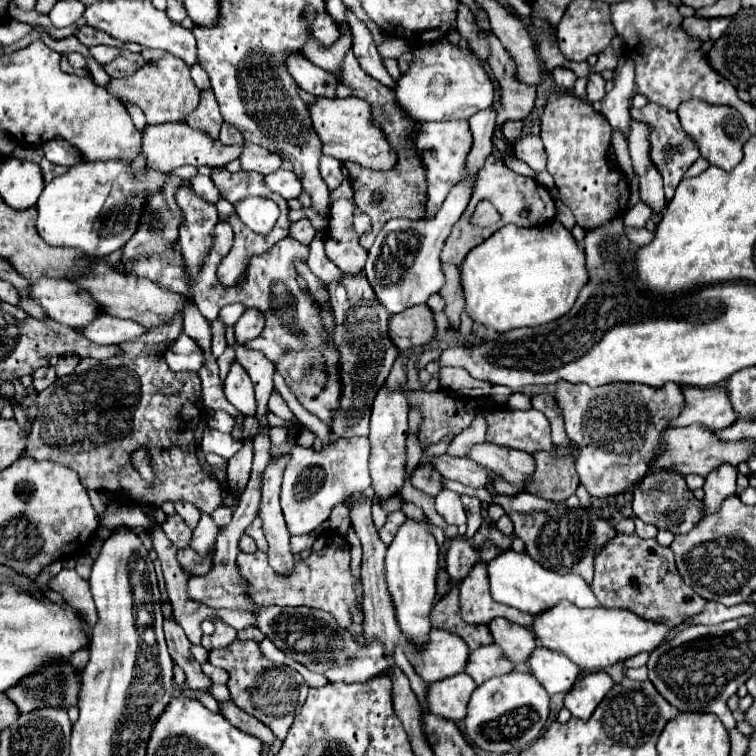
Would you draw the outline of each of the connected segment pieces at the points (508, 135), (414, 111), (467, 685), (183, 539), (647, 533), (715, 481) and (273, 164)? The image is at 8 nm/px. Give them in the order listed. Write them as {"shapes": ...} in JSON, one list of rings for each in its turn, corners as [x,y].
{"shapes":[[[[510,121],[506,127],[502,127],[502,135],[504,135],[504,139],[508,141],[508,143],[512,143],[512,141],[516,141],[518,139],[518,135],[520,135],[520,131],[522,131],[522,121]]],[[[448,39],[418,45],[414,49],[414,63],[408,73],[398,79],[398,89],[394,89],[394,93],[402,109],[406,109],[410,117],[418,117],[420,123],[470,119],[494,101],[494,87],[482,61],[478,61],[470,51],[452,45]]],[[[466,673],[452,675],[438,683],[432,683],[428,689],[430,713],[436,713],[452,721],[462,721],[466,717],[466,705],[474,689],[476,683]]],[[[178,513],[166,517],[166,521],[162,523],[162,529],[164,529],[166,537],[168,537],[178,549],[188,547],[188,543],[190,543],[190,535],[192,535],[192,529],[182,521],[182,517],[180,517]]],[[[634,519],[634,523],[636,523],[636,535],[638,535],[638,537],[642,537],[642,539],[652,539],[652,537],[656,537],[658,529],[656,529],[654,525],[648,525],[648,523],[638,521],[638,519]]],[[[722,465],[714,473],[706,475],[706,483],[702,487],[704,489],[702,517],[716,513],[722,501],[736,493],[736,475],[738,471],[732,465]]],[[[244,145],[244,151],[242,151],[242,157],[240,157],[240,163],[242,163],[242,169],[244,171],[256,171],[256,173],[262,173],[262,175],[270,175],[274,171],[278,171],[282,167],[282,157],[278,153],[272,153],[260,145]]]]}

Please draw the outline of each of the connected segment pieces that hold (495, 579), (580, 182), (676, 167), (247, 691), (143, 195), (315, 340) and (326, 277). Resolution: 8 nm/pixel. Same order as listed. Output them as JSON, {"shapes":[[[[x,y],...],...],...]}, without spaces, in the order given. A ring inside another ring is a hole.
{"shapes":[[[[510,549],[510,551],[498,555],[496,559],[492,559],[488,563],[488,573],[490,573],[490,589],[492,589],[494,601],[516,607],[530,615],[540,615],[542,611],[552,609],[562,599],[568,599],[570,603],[574,603],[578,607],[598,607],[600,605],[598,599],[594,597],[590,585],[582,577],[572,575],[572,573],[558,575],[554,571],[546,571],[536,561],[532,561],[530,555],[526,555],[526,553],[516,553]]],[[[572,93],[548,95],[542,115],[542,141],[548,153],[548,173],[560,191],[580,227],[586,231],[604,225],[614,217],[622,217],[628,205],[628,181],[620,171],[614,171],[606,159],[612,129],[604,115],[600,115],[588,101]]],[[[648,103],[642,109],[632,109],[632,117],[634,117],[634,121],[640,121],[640,123],[646,123],[648,127],[652,127],[652,131],[650,131],[650,161],[660,171],[660,175],[664,179],[666,199],[670,201],[674,197],[674,189],[682,181],[686,169],[700,157],[700,151],[698,151],[696,143],[684,133],[684,129],[678,121],[678,115],[674,111],[668,111],[666,107],[656,105],[656,103]]],[[[234,641],[226,649],[214,649],[210,651],[210,663],[216,667],[222,667],[230,673],[228,689],[232,701],[246,711],[248,715],[254,715],[258,721],[268,725],[272,733],[284,741],[286,733],[296,717],[296,713],[302,709],[308,693],[308,685],[302,679],[302,675],[286,665],[276,665],[270,659],[266,659],[260,651],[258,641]]],[[[90,161],[70,167],[64,175],[52,179],[38,203],[38,233],[48,245],[84,249],[88,255],[110,255],[122,249],[138,229],[140,215],[148,199],[160,193],[166,185],[168,173],[142,167],[134,177],[130,175],[132,161]]],[[[220,221],[214,227],[214,239],[212,247],[204,257],[202,269],[196,273],[196,277],[190,281],[186,261],[176,247],[168,247],[162,253],[156,255],[142,255],[134,259],[124,261],[126,273],[148,277],[156,285],[162,285],[164,289],[174,289],[176,293],[182,293],[190,297],[200,313],[210,319],[210,315],[218,315],[218,311],[228,305],[228,301],[244,303],[248,307],[256,307],[266,317],[264,331],[254,339],[248,341],[244,347],[256,349],[264,353],[278,369],[278,373],[284,377],[286,385],[292,389],[292,393],[298,397],[298,401],[316,417],[320,417],[326,425],[330,425],[334,415],[334,405],[338,405],[340,397],[340,385],[338,385],[338,353],[334,353],[334,343],[326,341],[326,333],[320,323],[320,315],[314,307],[312,297],[304,295],[296,283],[296,269],[294,269],[294,257],[306,257],[308,247],[298,243],[292,237],[280,239],[272,249],[268,249],[262,255],[256,255],[250,259],[248,265],[248,279],[244,287],[224,287],[216,277],[218,263],[226,257],[226,253],[232,249],[232,229],[228,223]],[[284,349],[290,349],[290,353],[284,353]]],[[[322,231],[316,233],[316,237],[310,245],[308,267],[326,285],[342,281],[342,271],[324,253],[324,233]]]]}

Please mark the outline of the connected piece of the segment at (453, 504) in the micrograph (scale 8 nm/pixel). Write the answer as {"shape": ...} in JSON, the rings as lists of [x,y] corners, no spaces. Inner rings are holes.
{"shape":[[[440,491],[436,495],[436,511],[444,517],[446,523],[450,525],[462,525],[466,523],[466,511],[460,503],[460,495],[454,493],[454,491]]]}

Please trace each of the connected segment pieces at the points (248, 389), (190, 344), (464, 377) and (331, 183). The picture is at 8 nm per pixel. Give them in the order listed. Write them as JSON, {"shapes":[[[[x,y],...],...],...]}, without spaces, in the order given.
{"shapes":[[[[240,363],[232,365],[232,371],[228,373],[224,381],[224,393],[226,399],[240,409],[244,415],[254,415],[256,411],[256,399],[254,399],[254,385],[246,373],[246,369]]],[[[182,333],[178,341],[166,351],[166,363],[174,371],[198,371],[200,367],[204,367],[206,359],[200,345],[192,337]]],[[[442,367],[438,371],[438,381],[442,389],[450,389],[460,395],[472,395],[472,397],[488,397],[492,387],[488,381],[478,381],[470,377],[470,373],[460,367]]],[[[324,155],[320,159],[320,173],[322,173],[322,179],[326,181],[328,189],[336,189],[344,179],[342,177],[342,161]]]]}

